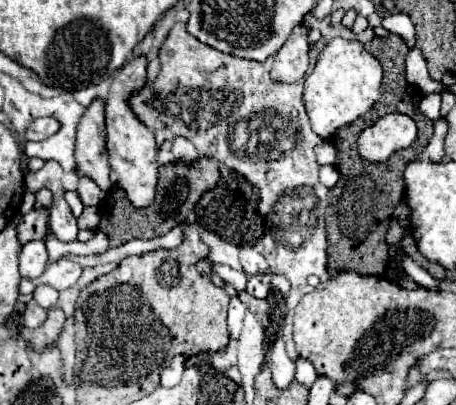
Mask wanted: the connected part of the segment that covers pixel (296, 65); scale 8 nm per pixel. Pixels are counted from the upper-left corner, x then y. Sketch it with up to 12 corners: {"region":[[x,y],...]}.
{"region":[[300,24],[278,50],[272,78],[292,82],[308,70],[308,30]]}

